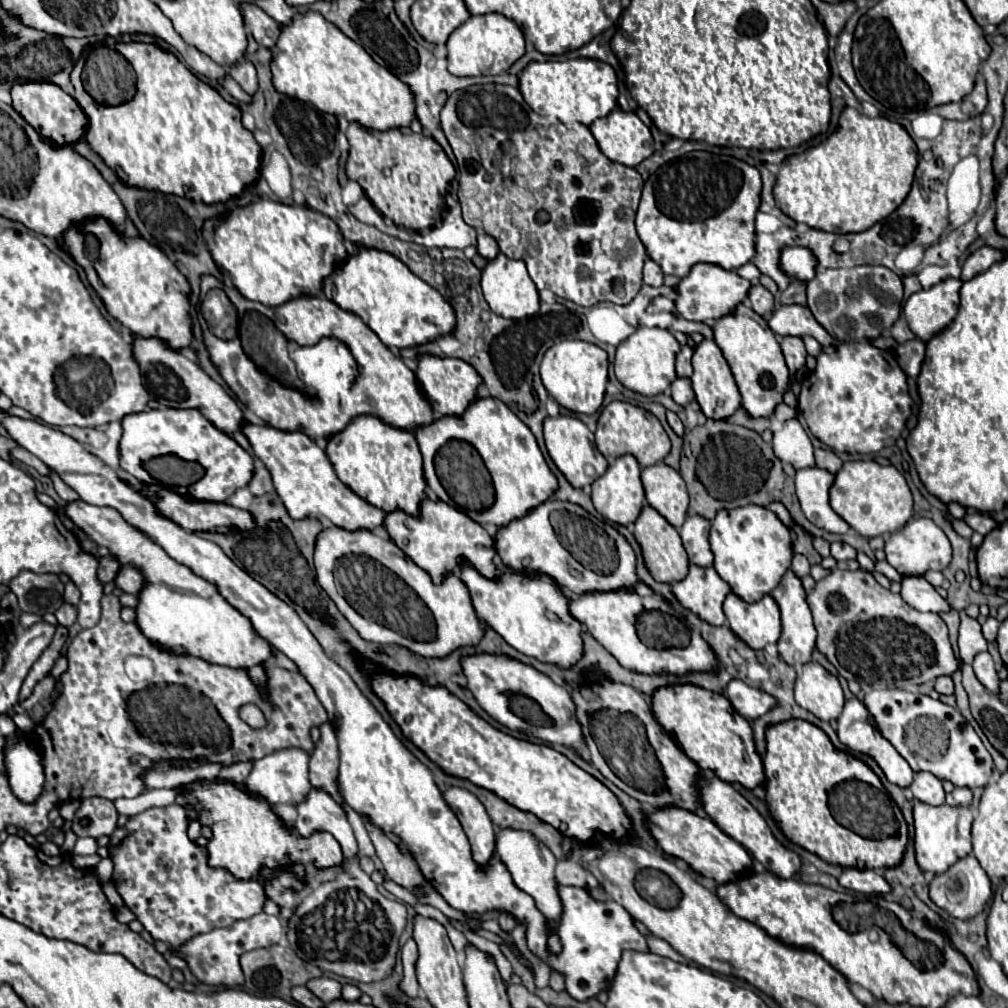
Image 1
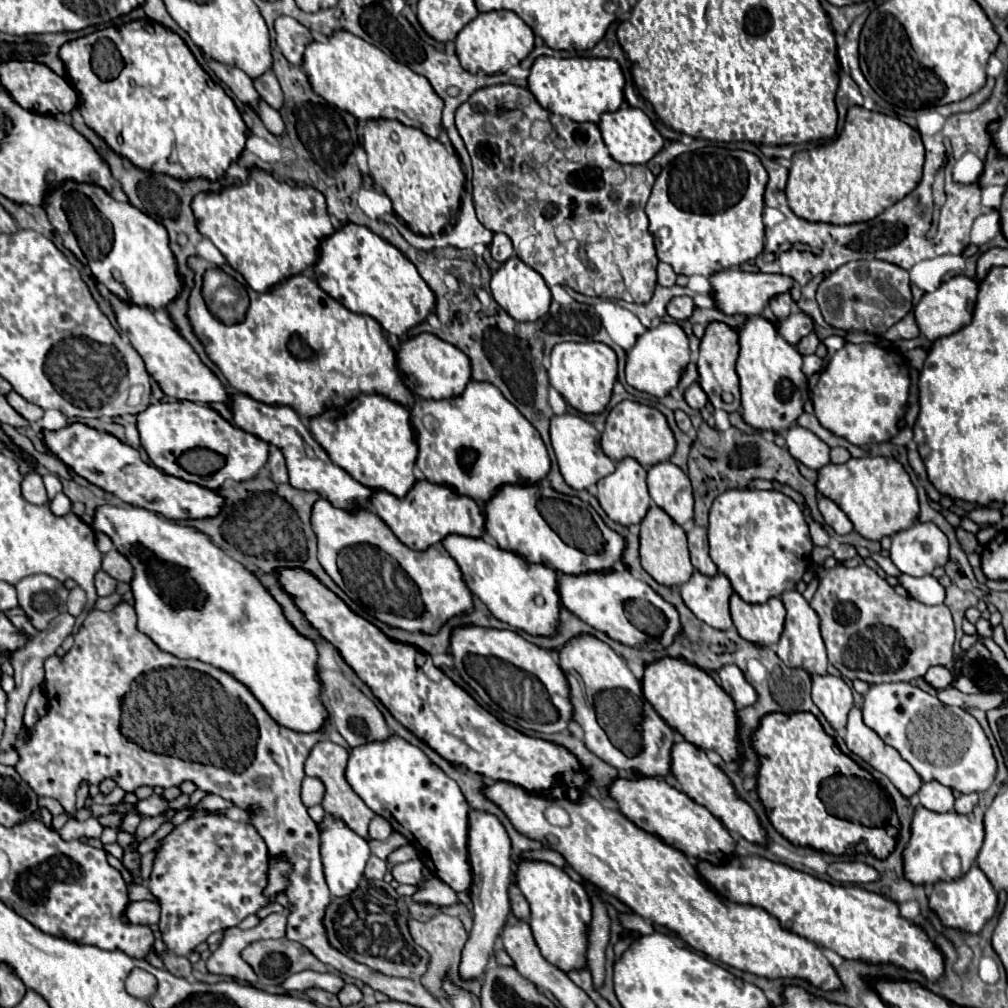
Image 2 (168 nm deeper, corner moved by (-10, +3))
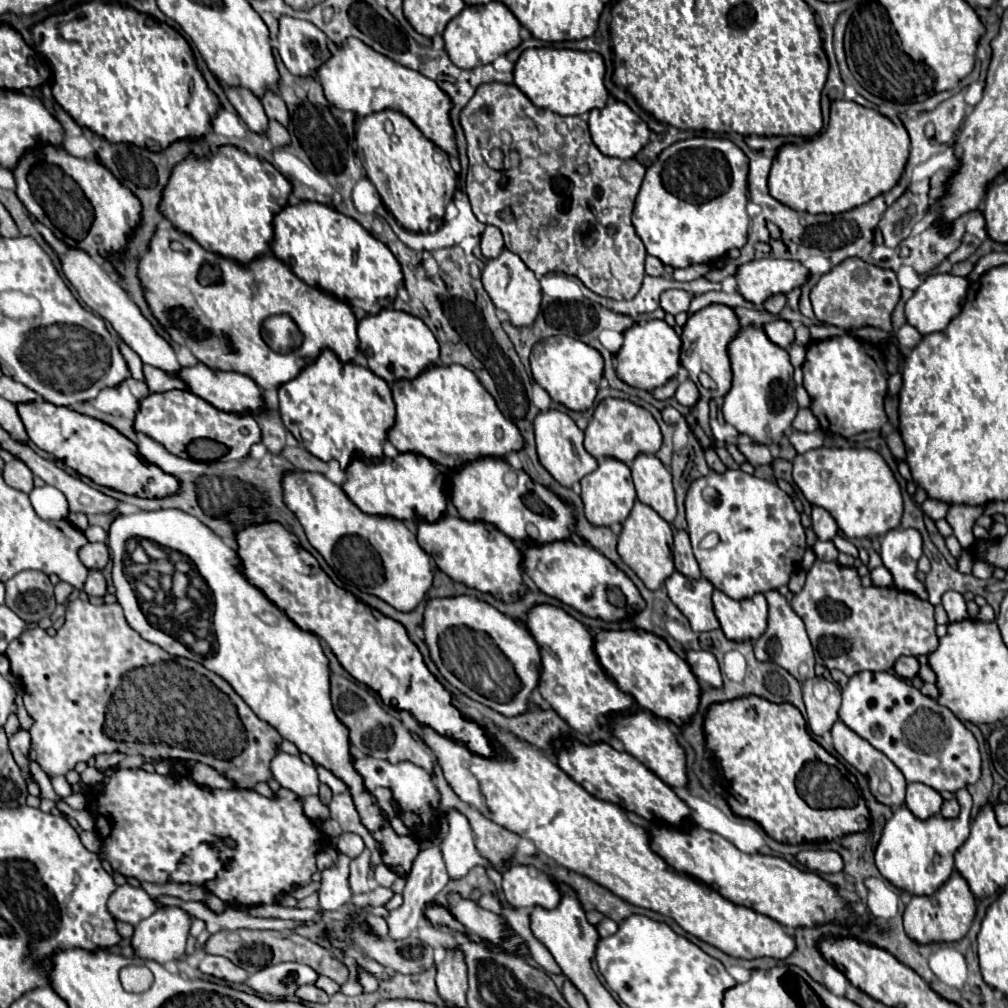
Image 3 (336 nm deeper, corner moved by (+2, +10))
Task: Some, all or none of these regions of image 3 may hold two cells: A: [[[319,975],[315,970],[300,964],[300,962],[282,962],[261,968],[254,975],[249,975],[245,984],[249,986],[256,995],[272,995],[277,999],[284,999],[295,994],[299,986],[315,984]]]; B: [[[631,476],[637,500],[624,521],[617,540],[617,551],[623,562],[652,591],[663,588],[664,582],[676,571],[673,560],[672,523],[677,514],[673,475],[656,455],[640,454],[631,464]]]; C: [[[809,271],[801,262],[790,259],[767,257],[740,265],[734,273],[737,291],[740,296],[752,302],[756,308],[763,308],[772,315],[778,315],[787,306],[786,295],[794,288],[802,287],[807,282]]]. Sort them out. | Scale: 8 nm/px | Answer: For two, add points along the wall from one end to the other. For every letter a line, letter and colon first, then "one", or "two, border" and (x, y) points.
A: one
B: two, border (637, 500), (639, 499), (657, 511), (671, 524)
C: two, border (785, 295), (781, 292), (770, 295), (762, 303), (762, 307)

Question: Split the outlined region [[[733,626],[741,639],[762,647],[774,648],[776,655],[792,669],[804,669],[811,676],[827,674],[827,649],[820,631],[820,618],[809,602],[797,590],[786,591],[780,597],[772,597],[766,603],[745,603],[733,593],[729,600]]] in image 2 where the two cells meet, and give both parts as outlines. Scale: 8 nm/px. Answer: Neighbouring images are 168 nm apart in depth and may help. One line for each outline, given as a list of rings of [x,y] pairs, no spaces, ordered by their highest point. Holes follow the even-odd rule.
[[[797,590],[786,591],[779,597],[786,608],[784,630],[774,650],[780,660],[792,669],[804,669],[811,676],[827,674],[827,649],[820,631],[820,618],[809,602]]]
[[[733,593],[729,611],[741,639],[768,648],[774,648],[778,643],[786,618],[786,608],[779,597],[753,604],[745,603],[738,594]]]

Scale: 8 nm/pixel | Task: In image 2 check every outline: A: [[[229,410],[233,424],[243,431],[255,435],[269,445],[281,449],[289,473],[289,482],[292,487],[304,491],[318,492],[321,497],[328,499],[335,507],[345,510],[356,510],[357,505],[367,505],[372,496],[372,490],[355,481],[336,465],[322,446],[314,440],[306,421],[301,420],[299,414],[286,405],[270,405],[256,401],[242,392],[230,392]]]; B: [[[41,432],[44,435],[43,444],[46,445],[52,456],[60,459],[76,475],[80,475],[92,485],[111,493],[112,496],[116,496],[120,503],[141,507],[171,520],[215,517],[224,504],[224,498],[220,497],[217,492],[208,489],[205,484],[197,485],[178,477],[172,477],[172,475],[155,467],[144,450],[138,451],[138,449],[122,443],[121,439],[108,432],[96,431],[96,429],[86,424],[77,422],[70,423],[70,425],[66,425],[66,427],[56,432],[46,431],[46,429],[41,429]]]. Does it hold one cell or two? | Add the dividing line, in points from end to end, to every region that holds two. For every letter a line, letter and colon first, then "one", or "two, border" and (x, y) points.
A: one
B: one

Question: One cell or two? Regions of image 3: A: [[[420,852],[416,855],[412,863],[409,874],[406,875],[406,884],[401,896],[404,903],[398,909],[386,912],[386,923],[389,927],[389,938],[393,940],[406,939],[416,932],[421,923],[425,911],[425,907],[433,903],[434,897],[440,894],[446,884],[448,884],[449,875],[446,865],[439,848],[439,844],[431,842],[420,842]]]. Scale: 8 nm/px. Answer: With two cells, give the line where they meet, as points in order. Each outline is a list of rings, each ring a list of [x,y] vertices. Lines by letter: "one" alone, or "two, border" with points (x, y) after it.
A: one

